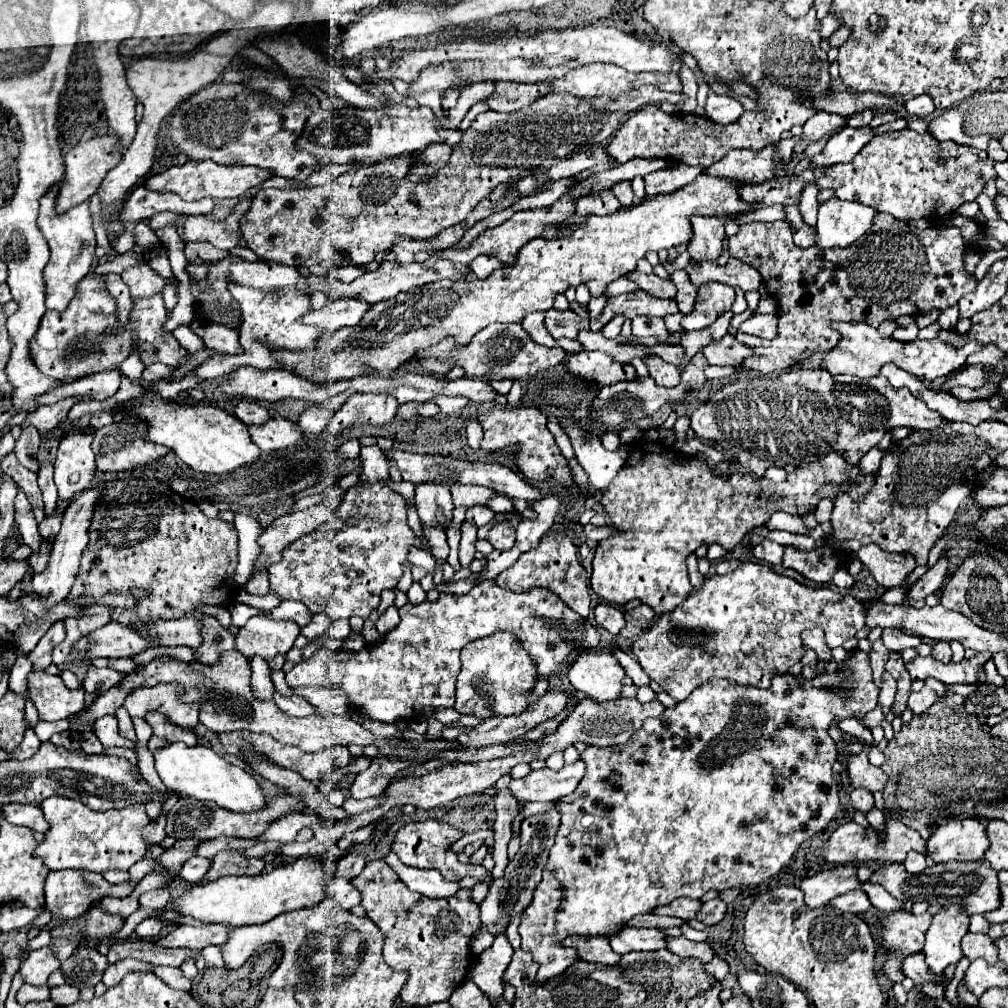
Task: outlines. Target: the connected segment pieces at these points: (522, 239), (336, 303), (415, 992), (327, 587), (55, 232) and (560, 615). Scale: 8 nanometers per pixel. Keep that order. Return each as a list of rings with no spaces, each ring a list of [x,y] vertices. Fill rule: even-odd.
[[[571,184],[569,190],[551,206],[547,208],[533,208],[533,210],[521,210],[521,212],[515,212],[507,222],[503,222],[501,226],[497,228],[489,228],[485,232],[481,232],[473,244],[467,248],[467,250],[445,250],[445,256],[457,264],[471,264],[479,254],[487,254],[487,256],[495,256],[501,264],[505,266],[513,266],[517,262],[517,254],[521,250],[521,246],[525,246],[529,240],[533,238],[539,238],[543,234],[545,228],[549,226],[557,226],[561,222],[561,218],[571,218],[575,214],[575,206],[577,206],[577,200],[571,196],[573,188],[577,184]]]
[[[343,298],[331,300],[325,308],[313,310],[311,314],[307,314],[307,318],[303,318],[303,322],[321,326],[325,332],[337,332],[345,326],[361,324],[361,320],[369,308],[371,306],[361,300],[343,300]]]
[[[385,860],[369,862],[363,872],[355,878],[355,886],[361,892],[361,904],[367,910],[367,916],[379,926],[385,934],[383,958],[395,970],[409,970],[409,980],[401,990],[401,1000],[407,1006],[429,1006],[435,1002],[447,1002],[451,992],[465,980],[467,966],[471,966],[471,948],[469,938],[479,930],[479,904],[473,902],[469,888],[459,888],[455,896],[449,898],[427,898],[419,892],[411,892],[401,878],[391,870]]]
[[[363,446],[361,460],[363,474],[359,484],[345,492],[337,508],[339,518],[297,538],[283,550],[281,560],[269,566],[271,592],[277,592],[285,600],[299,600],[311,612],[325,612],[331,620],[351,616],[369,618],[381,602],[381,592],[395,588],[403,576],[409,546],[421,548],[407,526],[405,498],[387,486],[387,460],[379,446]]]
[[[51,190],[51,194],[45,194],[41,198],[39,208],[39,228],[43,230],[43,236],[51,250],[51,260],[43,270],[45,278],[45,290],[47,290],[47,308],[49,310],[65,310],[67,304],[73,300],[77,284],[91,272],[93,258],[95,258],[95,232],[91,222],[91,212],[87,204],[79,204],[67,214],[55,214],[55,194],[57,190]]]
[[[483,580],[463,596],[439,594],[435,602],[407,602],[399,614],[401,622],[381,642],[351,652],[349,660],[343,662],[333,660],[333,652],[321,648],[285,676],[287,684],[293,688],[339,688],[359,714],[395,724],[401,718],[425,716],[427,710],[451,708],[455,704],[455,680],[461,670],[459,652],[475,638],[495,632],[515,634],[537,666],[537,680],[553,678],[573,650],[601,650],[599,628],[547,588],[513,592],[501,588],[495,580]]]

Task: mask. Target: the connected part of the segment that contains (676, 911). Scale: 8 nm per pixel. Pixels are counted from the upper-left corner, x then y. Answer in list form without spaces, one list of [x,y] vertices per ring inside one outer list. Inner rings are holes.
[[[677,898],[667,906],[659,906],[659,910],[655,910],[655,914],[667,914],[667,916],[677,916],[677,918],[685,918],[691,920],[697,916],[697,912],[701,910],[703,902],[701,900],[691,900],[691,898]]]

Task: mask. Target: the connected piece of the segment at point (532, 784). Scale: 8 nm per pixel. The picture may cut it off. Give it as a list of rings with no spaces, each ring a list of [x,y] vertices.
[[[579,758],[575,764],[565,764],[559,772],[541,768],[529,772],[525,778],[511,782],[511,792],[517,800],[549,802],[569,796],[585,776],[585,762]]]

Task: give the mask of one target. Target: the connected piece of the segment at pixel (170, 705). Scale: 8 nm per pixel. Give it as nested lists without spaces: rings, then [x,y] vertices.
[[[157,684],[151,688],[137,688],[125,698],[123,706],[127,708],[131,718],[135,718],[135,716],[145,718],[149,712],[159,710],[171,724],[193,730],[199,722],[197,720],[199,706],[181,702],[179,692],[181,692],[181,688],[177,684],[175,686]]]

